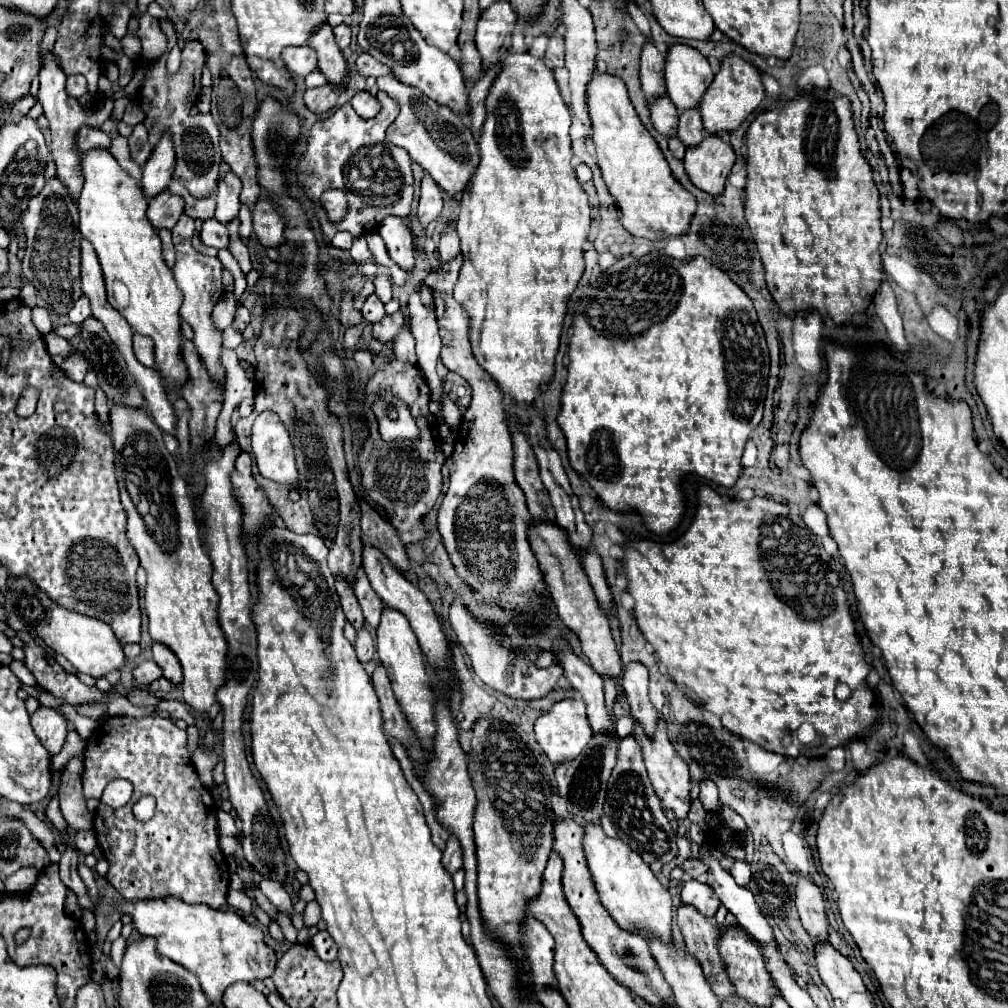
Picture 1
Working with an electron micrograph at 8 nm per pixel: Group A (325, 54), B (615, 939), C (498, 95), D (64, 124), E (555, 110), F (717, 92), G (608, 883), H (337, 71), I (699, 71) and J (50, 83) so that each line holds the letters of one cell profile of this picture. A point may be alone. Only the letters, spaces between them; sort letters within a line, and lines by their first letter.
A H
B
C E
D J
F
G
I

